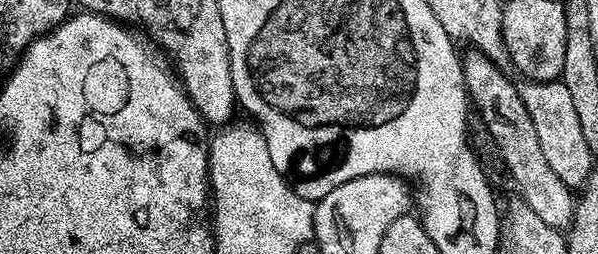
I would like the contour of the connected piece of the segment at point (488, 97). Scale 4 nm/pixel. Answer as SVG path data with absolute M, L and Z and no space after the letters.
M468 51L462 57L463 77L467 87L470 103L479 111L481 119L487 123L487 132L495 139L495 148L507 167L513 183L519 187L522 203L533 210L548 226L566 230L571 226L575 213L576 197L557 174L553 174L549 161L541 151L541 141L537 139L537 130L533 126L533 118L529 118L529 110L525 110L523 99L519 96L519 87L511 82L504 74L503 68L494 64L489 57Z

